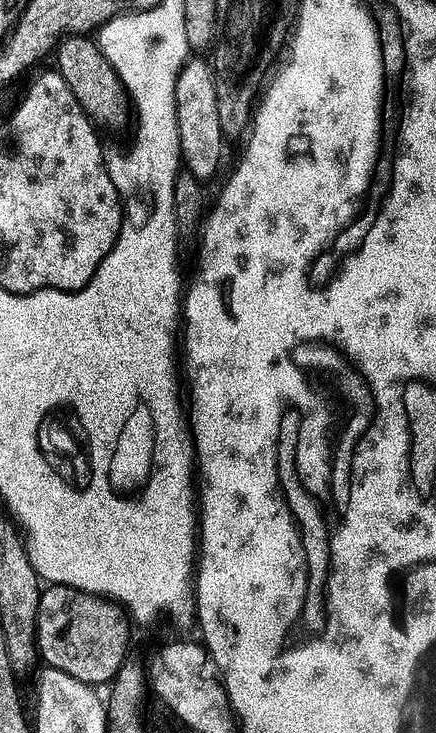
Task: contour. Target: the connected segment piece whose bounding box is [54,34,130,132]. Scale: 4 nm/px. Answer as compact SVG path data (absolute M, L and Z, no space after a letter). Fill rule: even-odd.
M65 35L54 52L57 64L55 67L60 77L68 83L70 90L74 90L74 94L93 124L101 129L109 128L112 132L126 127L128 116L130 120L130 101L120 80L116 77L111 62L102 54L99 43L95 39L87 40L84 36L72 35Z

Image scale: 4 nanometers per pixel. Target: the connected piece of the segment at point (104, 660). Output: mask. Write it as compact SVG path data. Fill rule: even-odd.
M61 584L45 587L37 616L39 659L47 667L62 670L62 674L70 674L70 678L78 678L83 684L111 685L129 663L131 627L128 613L117 603Z

